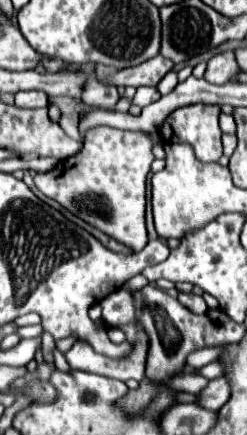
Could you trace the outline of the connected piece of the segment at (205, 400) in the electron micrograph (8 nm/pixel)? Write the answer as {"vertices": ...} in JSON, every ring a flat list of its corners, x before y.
{"vertices":[[218,377,214,381,210,381,200,393,198,393,198,401,196,405,200,405,202,409,210,409,210,411,218,411,230,397,230,385,226,377]]}

